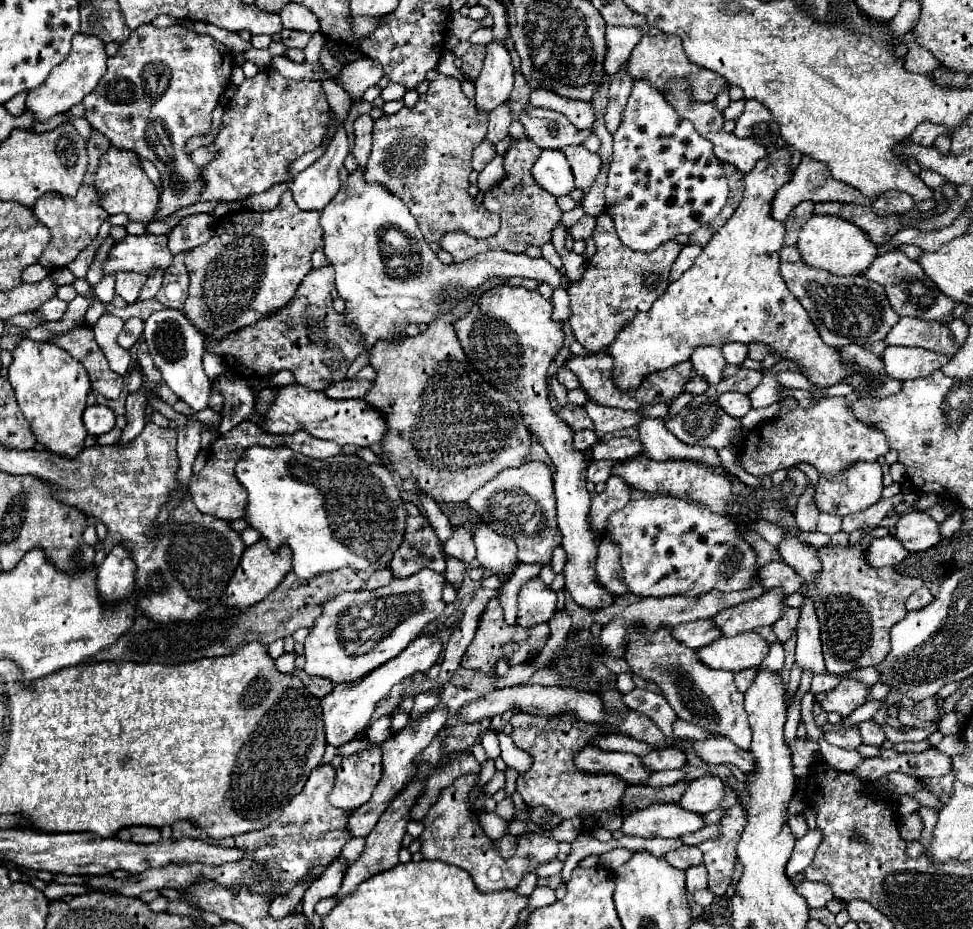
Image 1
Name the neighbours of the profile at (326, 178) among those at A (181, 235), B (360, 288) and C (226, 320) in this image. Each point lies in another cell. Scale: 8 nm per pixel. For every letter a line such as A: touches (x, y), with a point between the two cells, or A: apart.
A: apart
B: touches (332, 197)
C: touches (298, 205)

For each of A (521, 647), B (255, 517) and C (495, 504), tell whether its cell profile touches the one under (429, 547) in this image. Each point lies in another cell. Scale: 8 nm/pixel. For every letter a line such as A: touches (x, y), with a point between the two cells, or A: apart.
A: apart
B: touches (404, 531)
C: apart

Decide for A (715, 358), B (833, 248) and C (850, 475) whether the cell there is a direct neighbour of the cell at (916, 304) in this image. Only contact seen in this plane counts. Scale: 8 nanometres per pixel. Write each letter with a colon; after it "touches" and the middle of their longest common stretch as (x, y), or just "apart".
A: apart
B: touches (869, 264)
C: apart

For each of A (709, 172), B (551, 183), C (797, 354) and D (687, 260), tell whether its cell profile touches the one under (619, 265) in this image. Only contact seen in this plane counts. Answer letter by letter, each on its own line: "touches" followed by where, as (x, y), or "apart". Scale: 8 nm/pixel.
A: touches (626, 244)
B: apart
C: touches (639, 312)
D: touches (673, 262)

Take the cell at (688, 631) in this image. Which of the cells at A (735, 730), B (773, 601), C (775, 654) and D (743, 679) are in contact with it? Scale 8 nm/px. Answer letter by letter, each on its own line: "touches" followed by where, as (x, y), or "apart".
A: touches (680, 641)
B: touches (716, 627)
C: apart
D: apart

